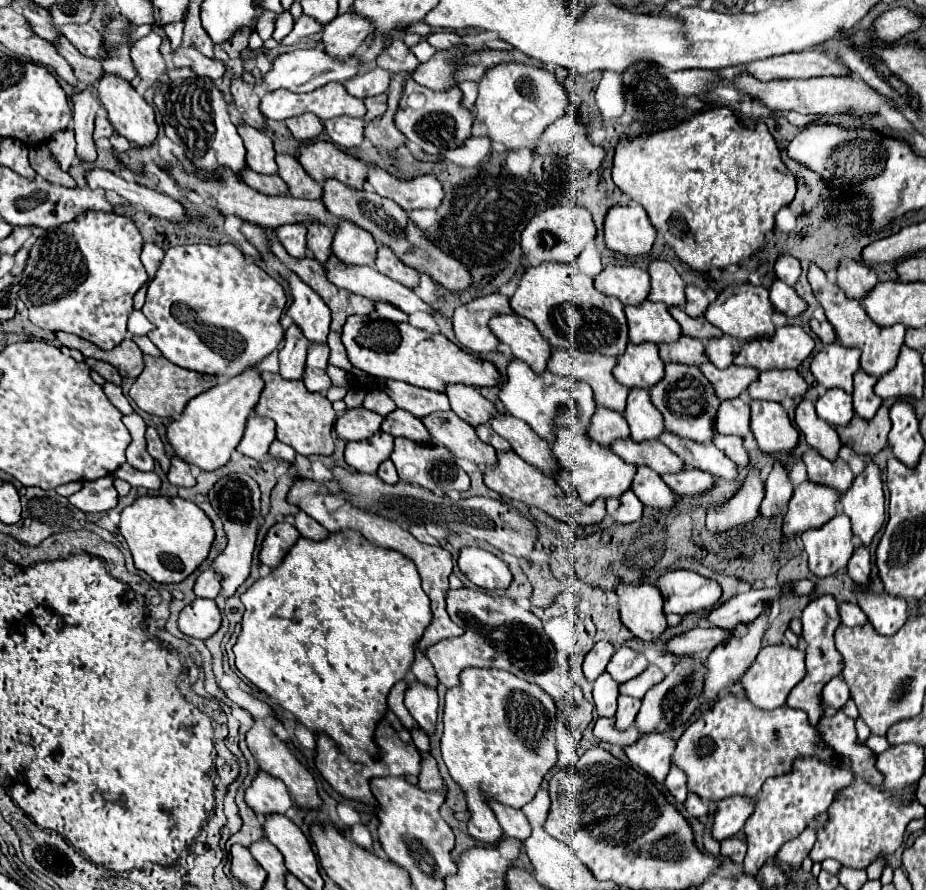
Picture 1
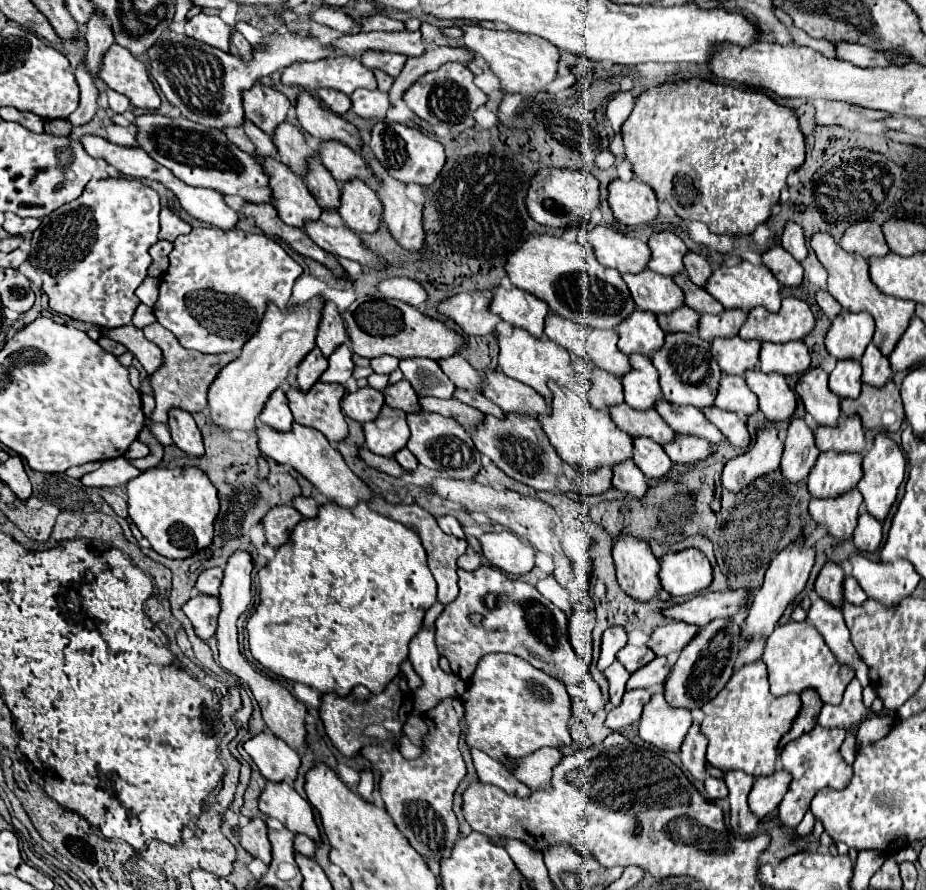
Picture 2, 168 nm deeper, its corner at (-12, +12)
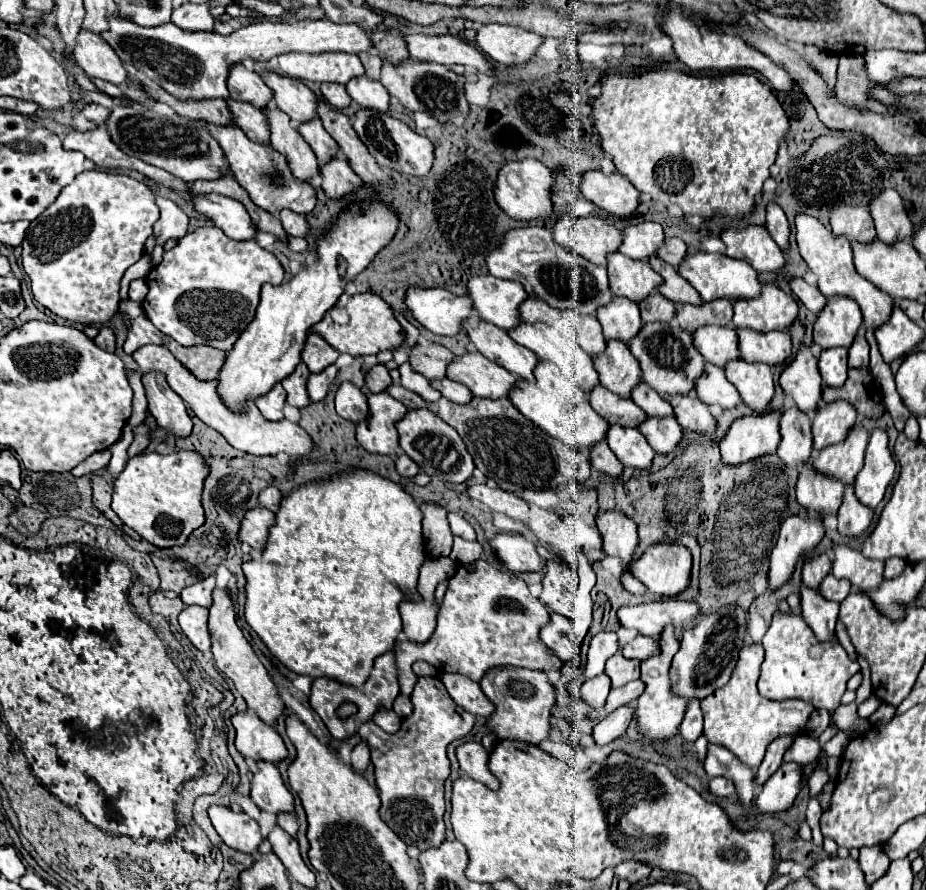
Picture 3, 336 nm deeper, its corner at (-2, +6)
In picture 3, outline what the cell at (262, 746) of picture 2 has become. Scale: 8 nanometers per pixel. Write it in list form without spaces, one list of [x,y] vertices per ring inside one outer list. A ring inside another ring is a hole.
[[[236,714],[232,724],[236,728],[236,748],[244,758],[278,764],[288,756],[288,750],[278,732],[264,724],[256,714]]]

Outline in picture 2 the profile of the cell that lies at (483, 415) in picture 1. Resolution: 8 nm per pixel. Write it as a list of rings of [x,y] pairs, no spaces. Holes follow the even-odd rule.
[[[454,354],[452,358],[446,358],[444,362],[438,362],[442,372],[460,388],[466,390],[480,390],[482,384],[482,376],[478,374],[478,370],[474,370],[468,360],[462,354]]]

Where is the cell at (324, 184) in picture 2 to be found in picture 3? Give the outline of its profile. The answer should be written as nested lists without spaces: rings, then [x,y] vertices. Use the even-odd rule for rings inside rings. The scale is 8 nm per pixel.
[[[270,106],[266,108],[264,114],[268,116],[268,124],[272,132],[272,138],[270,138],[272,148],[286,158],[290,172],[298,180],[310,184],[312,178],[318,174],[318,162],[312,148],[302,140],[298,130],[292,128],[290,118],[282,110],[278,110],[276,106]]]

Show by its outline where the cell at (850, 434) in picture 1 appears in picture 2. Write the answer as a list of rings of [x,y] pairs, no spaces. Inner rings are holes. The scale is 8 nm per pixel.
[[[890,380],[884,388],[874,388],[868,384],[862,384],[862,392],[858,398],[844,398],[842,412],[846,416],[858,414],[862,418],[864,428],[876,428],[884,426],[888,432],[896,432],[904,420],[904,408],[902,398],[896,388],[896,384]],[[892,412],[894,420],[890,424],[884,424],[884,414]]]

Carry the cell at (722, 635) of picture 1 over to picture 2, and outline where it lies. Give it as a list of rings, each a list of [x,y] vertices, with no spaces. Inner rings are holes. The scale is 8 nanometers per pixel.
[[[668,622],[652,632],[646,646],[654,650],[656,656],[668,656],[680,652],[696,636],[696,632],[698,628],[686,622]]]

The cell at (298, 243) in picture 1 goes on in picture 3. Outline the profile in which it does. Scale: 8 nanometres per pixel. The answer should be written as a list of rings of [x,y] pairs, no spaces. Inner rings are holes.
[[[200,122],[200,124],[212,130],[214,138],[220,142],[220,146],[226,152],[226,158],[228,158],[230,170],[234,172],[234,178],[250,194],[252,202],[258,208],[262,208],[270,214],[286,210],[286,208],[294,210],[298,214],[308,214],[314,208],[314,204],[316,204],[314,188],[302,180],[296,180],[290,174],[286,160],[272,146],[264,146],[264,144],[248,140],[248,136],[238,126],[222,128],[222,126],[212,126],[212,124],[204,124],[204,122]]]

